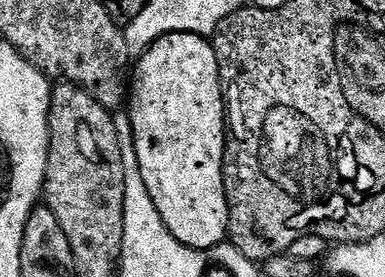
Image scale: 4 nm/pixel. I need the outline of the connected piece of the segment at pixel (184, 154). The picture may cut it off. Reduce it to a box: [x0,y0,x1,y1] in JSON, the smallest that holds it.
[130,32,232,250]

